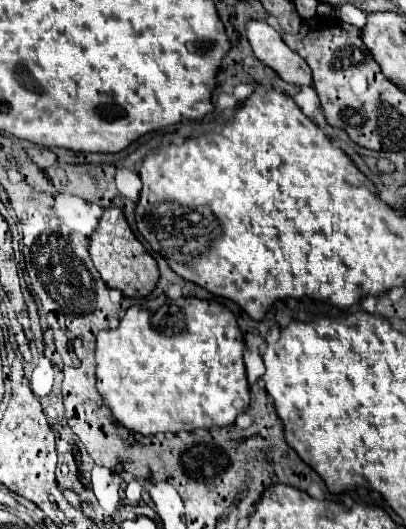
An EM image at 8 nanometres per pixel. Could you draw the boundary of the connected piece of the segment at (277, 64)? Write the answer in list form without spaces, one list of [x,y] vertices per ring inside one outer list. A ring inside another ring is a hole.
[[[249,21],[245,25],[245,33],[255,57],[269,65],[283,81],[293,85],[311,85],[309,65],[283,43],[279,31],[265,21]]]

